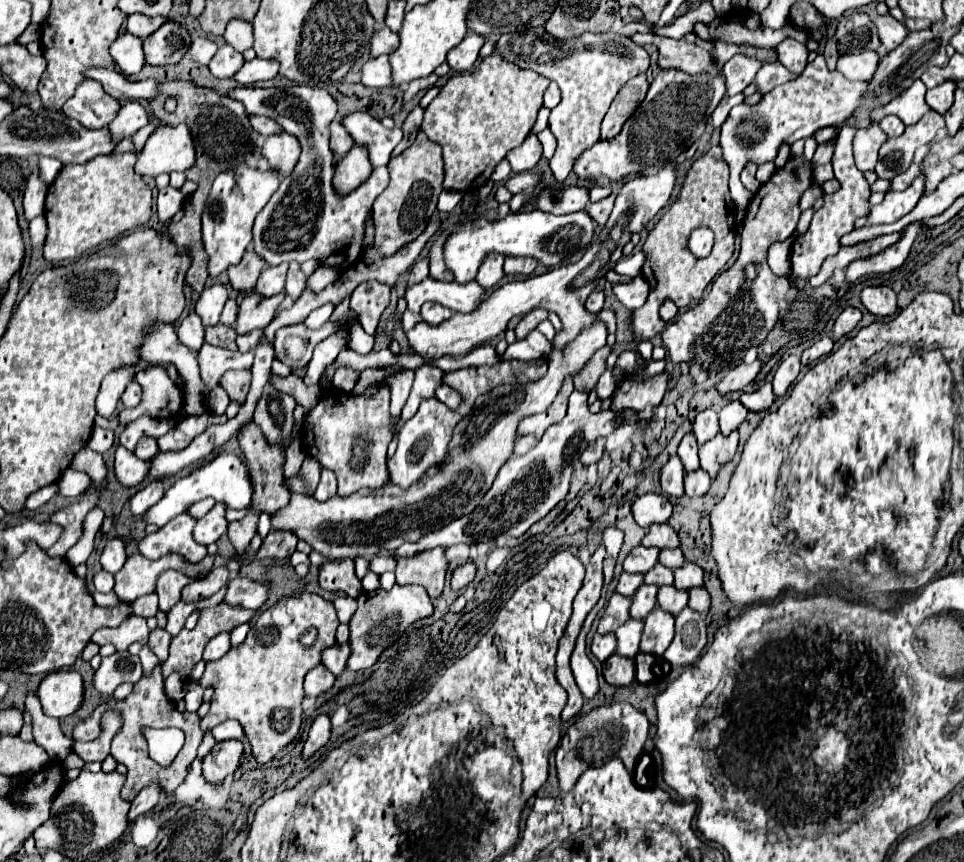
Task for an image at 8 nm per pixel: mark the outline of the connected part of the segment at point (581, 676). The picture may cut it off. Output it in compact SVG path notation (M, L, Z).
M582 628L578 638L576 638L576 646L574 646L574 652L570 656L570 668L572 668L572 674L574 674L574 680L582 692L584 698L594 698L596 692L598 692L598 672L592 664L592 660L588 658L588 652L586 652L586 634L588 634L590 628Z

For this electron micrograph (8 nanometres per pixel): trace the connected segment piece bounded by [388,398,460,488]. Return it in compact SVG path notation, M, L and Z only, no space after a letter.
M436 398L422 400L416 416L410 418L408 422L404 422L404 426L398 434L398 448L396 448L394 456L388 458L390 480L394 484L398 484L400 488L408 488L416 480L420 480L430 466L442 464L442 460L446 460L446 448L448 448L452 430L458 424L458 420L460 420L460 416L456 412L450 412Z

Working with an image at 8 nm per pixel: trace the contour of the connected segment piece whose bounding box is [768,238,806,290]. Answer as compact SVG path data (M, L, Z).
M788 238L786 242L778 242L778 244L772 244L772 248L768 250L768 266L770 270L782 278L786 278L790 284L796 286L796 290L802 290L802 286L806 284L806 280L802 278L794 278L792 276L792 270L790 270L790 248L792 248L792 238Z

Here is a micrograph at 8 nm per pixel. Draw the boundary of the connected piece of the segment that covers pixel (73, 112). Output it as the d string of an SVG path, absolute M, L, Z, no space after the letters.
M84 80L78 84L74 96L66 100L62 112L86 128L104 128L110 124L110 120L114 120L118 108L120 102L106 96L98 82Z

